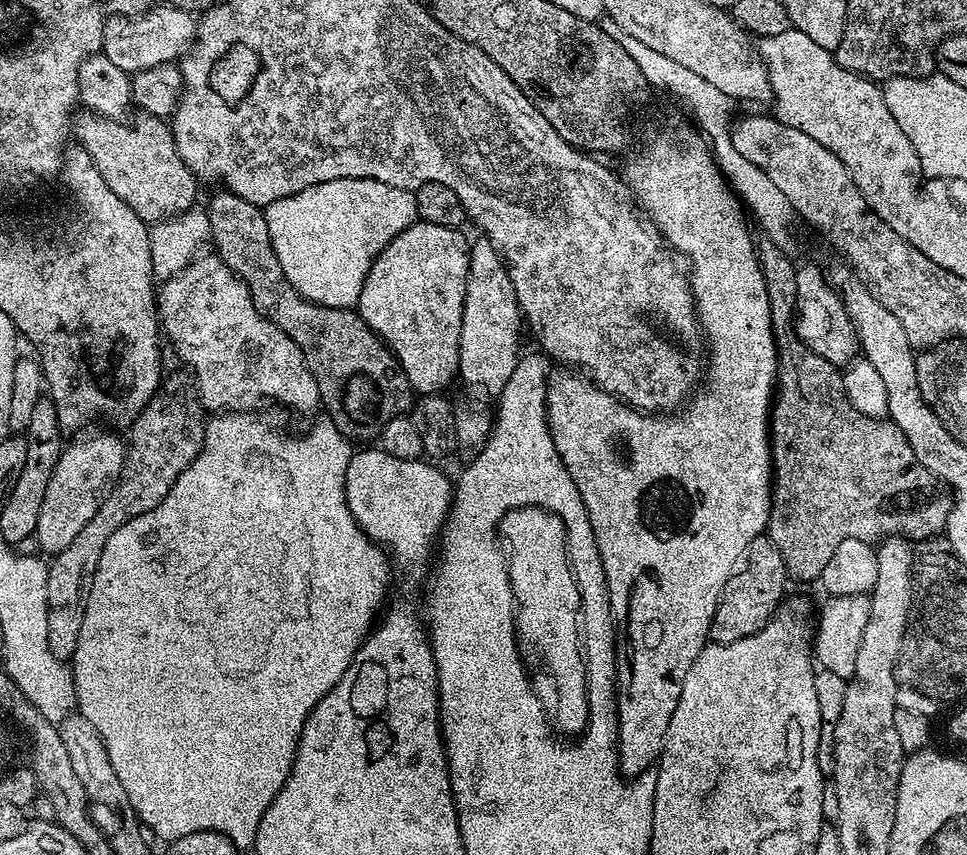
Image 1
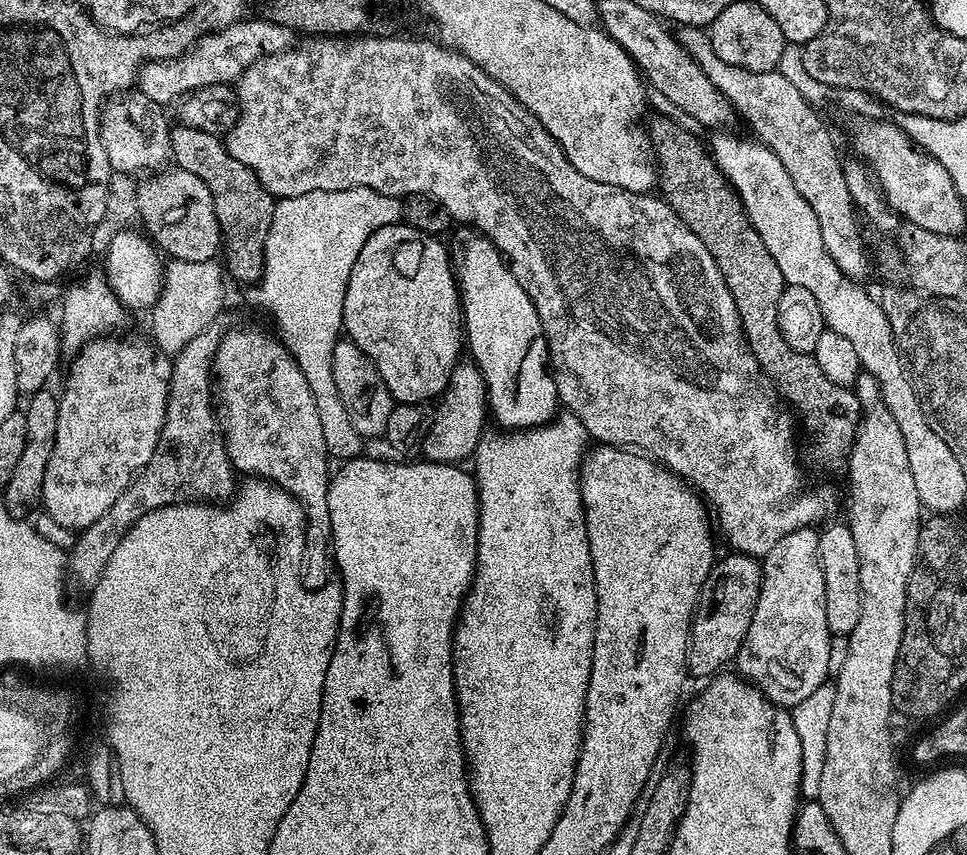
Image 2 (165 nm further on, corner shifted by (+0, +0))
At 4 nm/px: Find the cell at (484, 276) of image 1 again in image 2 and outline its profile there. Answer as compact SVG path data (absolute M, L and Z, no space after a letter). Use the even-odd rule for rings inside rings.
M457 362L450 374L450 382L432 412L432 425L422 445L425 461L434 464L456 464L473 455L481 436L486 431L484 419L489 419L488 387L475 363Z

